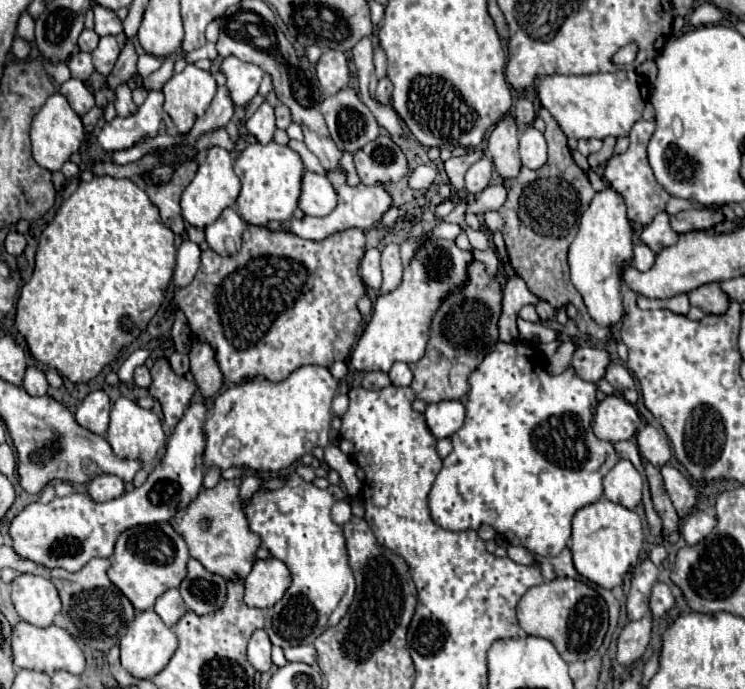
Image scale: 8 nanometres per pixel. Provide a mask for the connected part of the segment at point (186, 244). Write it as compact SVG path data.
M183 239L183 243L177 249L177 265L175 265L175 275L173 283L175 287L185 287L193 281L193 275L197 273L199 267L199 245L195 245L189 239Z

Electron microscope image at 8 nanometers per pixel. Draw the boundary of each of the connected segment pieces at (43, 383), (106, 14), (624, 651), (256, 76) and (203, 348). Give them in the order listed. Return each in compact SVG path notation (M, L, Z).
M27 367L25 371L25 379L23 379L23 387L29 395L45 395L49 389L47 377L39 367Z
M95 5L93 13L95 13L95 31L97 31L97 35L101 35L101 37L103 35L119 35L123 31L121 19L111 9Z
M645 615L637 621L629 621L619 635L617 645L617 663L631 665L633 661L641 659L649 645L651 637L651 615Z
M237 57L225 59L221 71L227 75L227 87L235 105L245 105L249 99L253 99L265 75L259 65L239 61Z
M197 341L189 353L189 359L191 359L191 373L197 381L203 397L209 399L209 397L217 395L219 389L223 387L225 379L223 379L223 373L215 361L213 347L205 341Z

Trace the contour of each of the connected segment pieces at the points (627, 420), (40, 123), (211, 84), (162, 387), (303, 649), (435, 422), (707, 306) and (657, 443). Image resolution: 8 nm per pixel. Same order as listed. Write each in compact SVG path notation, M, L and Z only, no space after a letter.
M609 395L597 407L593 433L603 441L617 443L617 441L633 439L639 425L641 419L633 409L633 405L627 403L623 397Z
M61 93L51 95L41 107L41 111L33 117L33 125L31 125L33 159L47 171L59 171L63 163L69 161L69 157L79 151L83 139L85 139L83 123L79 115L69 107L69 101Z
M187 65L181 73L175 73L165 85L163 85L163 95L165 95L165 125L167 125L167 133L169 135L177 135L177 133L187 133L193 123L207 111L207 107L211 105L213 97L217 91L217 83L215 77L195 65Z
M157 359L151 367L153 385L149 387L149 393L155 401L161 403L163 409L163 431L171 435L175 431L175 425L183 417L187 405L191 403L191 397L197 391L195 381L187 381L185 377L177 375L167 359Z
M297 645L297 647L289 647L285 651L287 661L301 661L301 663L313 665L315 657L317 657L317 651L313 645Z
M461 401L431 403L425 411L425 419L437 439L451 437L465 421L465 405Z
M707 283L687 293L689 303L707 315L723 315L729 309L729 297L721 291L719 283Z
M645 425L637 431L637 447L641 457L645 457L655 467L663 467L671 459L671 447L667 435L653 425Z

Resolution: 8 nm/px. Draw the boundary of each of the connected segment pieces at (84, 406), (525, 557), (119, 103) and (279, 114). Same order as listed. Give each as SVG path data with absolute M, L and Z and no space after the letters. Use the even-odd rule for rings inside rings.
M93 391L83 399L75 417L81 427L85 427L97 435L105 435L107 425L109 425L109 409L111 409L111 401L109 401L107 393Z
M509 545L509 547L507 547L507 553L509 553L509 557L511 557L513 561L517 561L517 563L533 563L533 555L531 555L525 547Z
M121 83L115 89L115 109L119 117L129 117L133 113L137 113L137 105L131 99L131 89L127 87L127 83Z
M277 105L275 107L275 119L277 119L277 127L279 129L287 129L291 125L291 111L285 105Z

